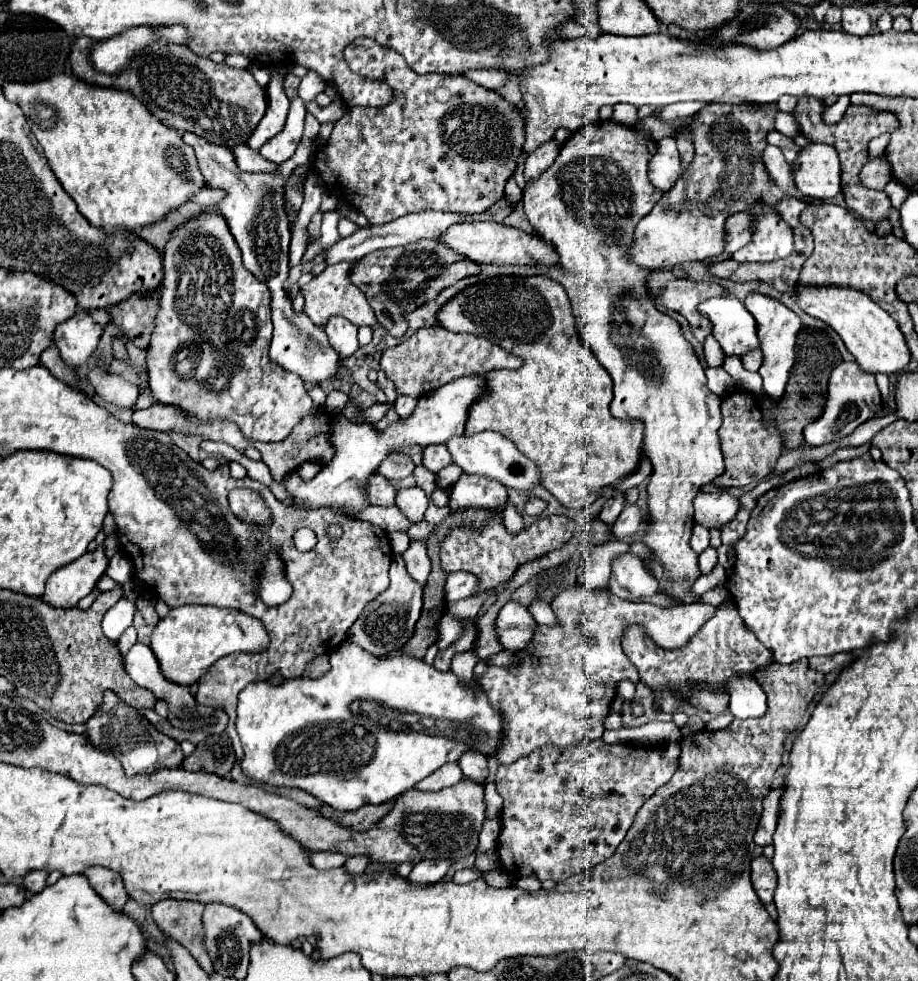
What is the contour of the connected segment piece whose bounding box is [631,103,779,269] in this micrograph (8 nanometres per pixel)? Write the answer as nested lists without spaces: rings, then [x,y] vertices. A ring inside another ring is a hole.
[[[711,103],[691,115],[691,123],[673,129],[673,139],[681,135],[691,137],[695,157],[671,191],[667,191],[651,213],[637,223],[635,247],[631,249],[635,263],[659,269],[705,261],[723,253],[727,219],[761,201],[763,189],[769,191],[773,185],[763,163],[763,151],[767,147],[765,137],[775,125],[777,111],[775,103],[761,107]]]

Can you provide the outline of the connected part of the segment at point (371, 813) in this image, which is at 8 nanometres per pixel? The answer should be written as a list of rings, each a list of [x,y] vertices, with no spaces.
[[[393,801],[391,803],[383,803],[379,807],[375,805],[367,805],[367,807],[361,807],[357,811],[351,811],[351,813],[341,813],[341,811],[333,811],[331,807],[323,805],[319,811],[323,815],[329,815],[333,817],[335,821],[339,821],[341,825],[351,825],[353,829],[365,829],[365,827],[371,827],[375,821],[379,821],[383,817],[383,813],[387,813],[389,809],[393,807]]]

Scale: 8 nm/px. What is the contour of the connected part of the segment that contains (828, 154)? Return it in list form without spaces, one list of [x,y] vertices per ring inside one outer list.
[[[823,143],[805,147],[795,159],[793,179],[805,197],[831,201],[841,191],[841,165],[835,147]]]

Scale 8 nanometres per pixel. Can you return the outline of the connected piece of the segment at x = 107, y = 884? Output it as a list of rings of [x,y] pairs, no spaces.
[[[89,867],[87,871],[83,871],[83,875],[89,879],[91,887],[107,903],[111,903],[115,909],[123,909],[129,895],[125,891],[125,885],[123,885],[123,879],[119,873],[107,869],[107,867]]]

